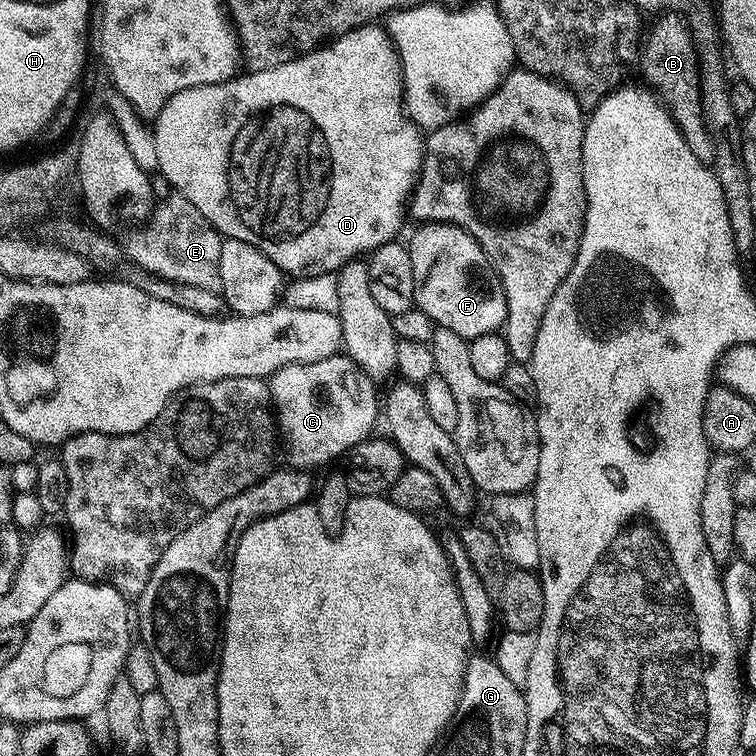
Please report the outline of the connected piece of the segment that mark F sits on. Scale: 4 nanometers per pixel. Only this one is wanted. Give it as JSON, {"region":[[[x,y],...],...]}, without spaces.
{"region":[[[428,222],[423,225],[425,228],[420,228],[412,236],[412,241],[407,241],[406,247],[410,254],[410,266],[414,266],[414,298],[416,299],[415,307],[422,310],[422,314],[426,314],[432,319],[432,323],[437,328],[445,328],[446,330],[454,330],[454,334],[464,337],[465,340],[471,342],[475,336],[482,334],[490,334],[491,332],[500,332],[505,327],[508,319],[508,307],[506,306],[506,294],[504,293],[504,286],[500,283],[499,278],[495,272],[488,265],[488,260],[482,254],[482,250],[478,246],[476,240],[469,236],[463,228],[456,227],[451,222]]]}

